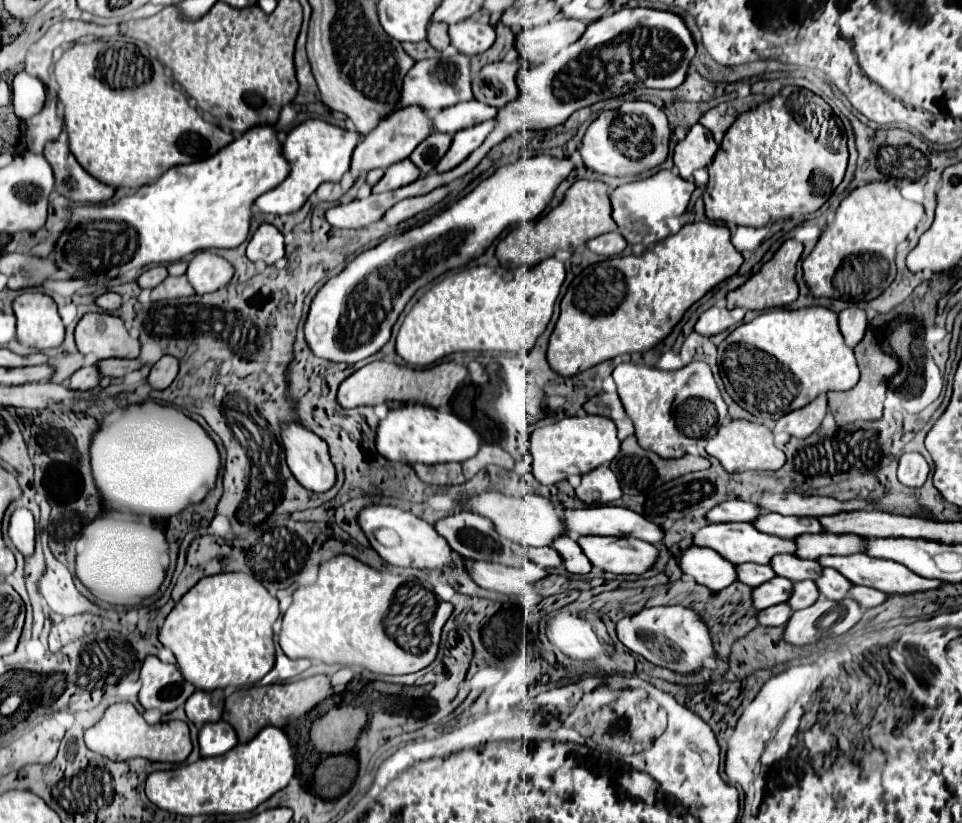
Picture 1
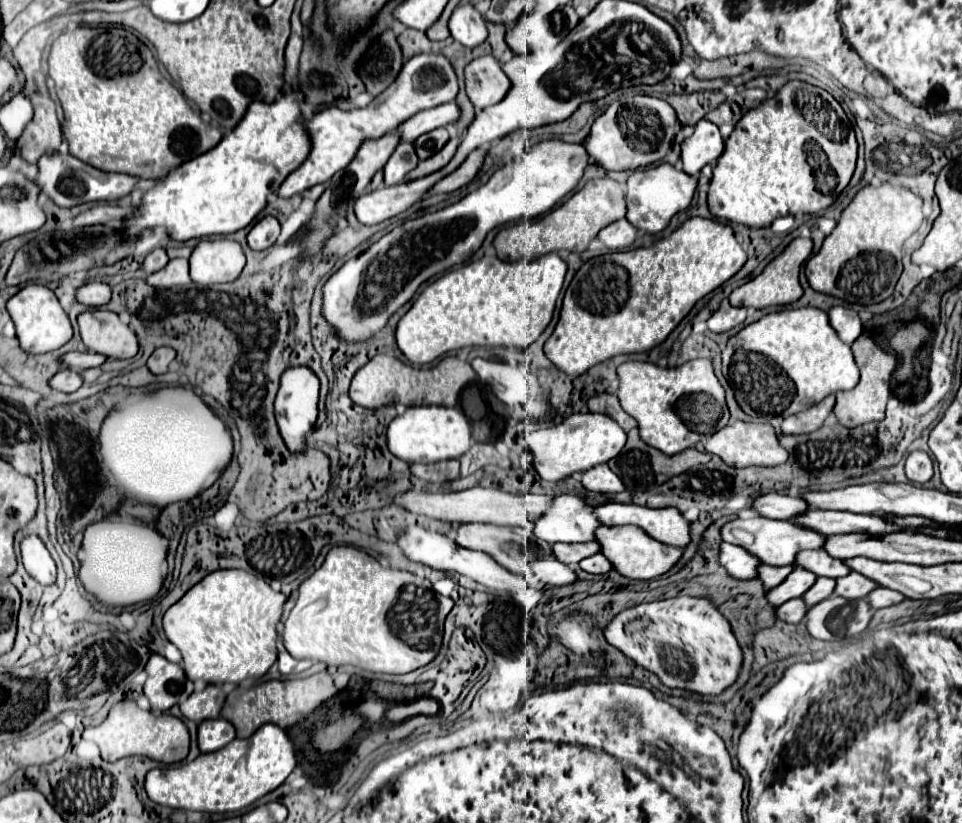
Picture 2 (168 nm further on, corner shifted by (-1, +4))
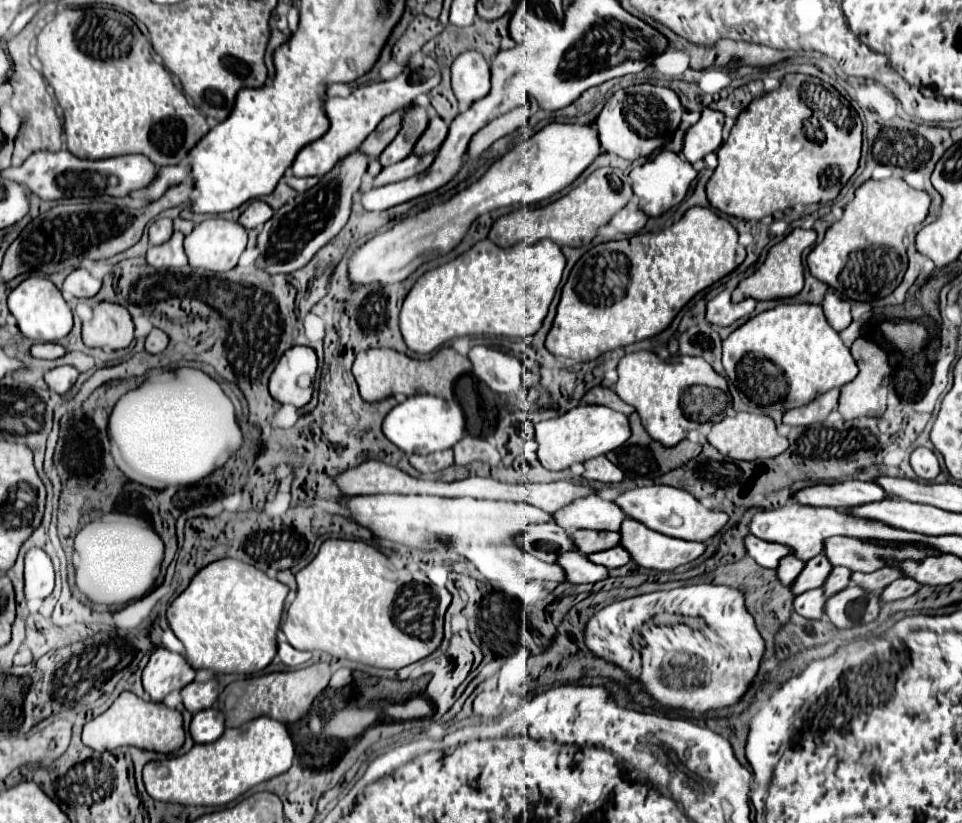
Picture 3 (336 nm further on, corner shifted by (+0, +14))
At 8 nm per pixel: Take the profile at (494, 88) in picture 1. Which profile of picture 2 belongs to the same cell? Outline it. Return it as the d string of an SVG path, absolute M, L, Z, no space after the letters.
M480 56L464 68L466 96L476 110L500 102L510 90L510 80L502 72L500 64L492 56Z

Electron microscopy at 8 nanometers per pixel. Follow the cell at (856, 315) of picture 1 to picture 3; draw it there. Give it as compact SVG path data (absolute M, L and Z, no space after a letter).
M827 294L825 300L823 300L823 310L825 310L825 316L827 316L827 322L837 330L845 330L849 324L851 324L851 304L837 296L837 294Z

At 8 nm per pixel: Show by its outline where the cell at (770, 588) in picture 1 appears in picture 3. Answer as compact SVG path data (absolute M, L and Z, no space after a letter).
M817 554L815 558L807 560L805 562L805 568L801 570L801 574L793 580L793 584L789 586L789 590L797 596L805 590L811 590L811 588L821 588L821 582L825 582L829 570L833 566L827 562L827 558L823 554Z

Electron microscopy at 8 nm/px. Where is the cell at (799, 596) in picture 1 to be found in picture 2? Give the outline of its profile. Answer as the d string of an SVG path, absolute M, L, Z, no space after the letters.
M818 578L818 580L814 582L814 586L802 596L804 602L810 604L810 606L822 602L824 598L832 596L832 592L834 592L834 584L836 584L834 578Z

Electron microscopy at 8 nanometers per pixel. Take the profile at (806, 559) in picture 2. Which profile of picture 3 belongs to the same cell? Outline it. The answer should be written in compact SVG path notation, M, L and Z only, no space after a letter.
M833 536L823 542L823 554L833 566L845 566L849 570L859 570L859 572L873 572L879 570L887 564L889 558L913 558L921 560L925 558L917 550L911 550L911 546L905 546L901 550L895 548L879 548L869 544L867 540L859 538L845 538L845 536Z

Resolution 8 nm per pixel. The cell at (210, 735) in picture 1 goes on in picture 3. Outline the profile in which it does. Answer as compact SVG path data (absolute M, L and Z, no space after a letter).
M207 708L207 710L197 712L189 728L197 744L209 744L217 740L223 734L223 730L225 730L225 716L217 708Z

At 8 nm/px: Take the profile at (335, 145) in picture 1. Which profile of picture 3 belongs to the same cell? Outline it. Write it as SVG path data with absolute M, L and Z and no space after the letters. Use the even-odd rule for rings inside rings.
M423 54L423 64L421 66L413 66L413 68L405 68L397 78L387 80L387 82L377 82L377 84L360 85L361 88L351 85L351 94L347 98L343 95L336 96L337 98L325 98L325 114L329 118L329 130L315 142L311 142L309 146L305 146L293 166L291 172L293 176L325 176L335 162L339 162L341 158L345 158L347 154L351 154L353 150L357 150L363 140L377 128L377 124L393 114L395 110L403 110L407 106L411 106L417 96L421 94L429 94L435 86L441 84L441 68L439 64L431 58ZM357 88L357 90L355 90ZM353 91L353 92L352 92Z

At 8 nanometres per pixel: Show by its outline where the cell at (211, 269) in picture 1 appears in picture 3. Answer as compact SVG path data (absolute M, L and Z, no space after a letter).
M211 218L193 228L185 238L185 254L193 268L227 272L237 266L237 260L247 244L247 230L223 218Z

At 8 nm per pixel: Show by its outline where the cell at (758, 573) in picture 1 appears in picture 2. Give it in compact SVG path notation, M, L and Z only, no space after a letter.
M762 564L758 568L758 578L766 584L766 590L770 588L776 588L778 584L782 584L782 580L786 580L786 576L792 572L794 568L792 566L766 566Z

